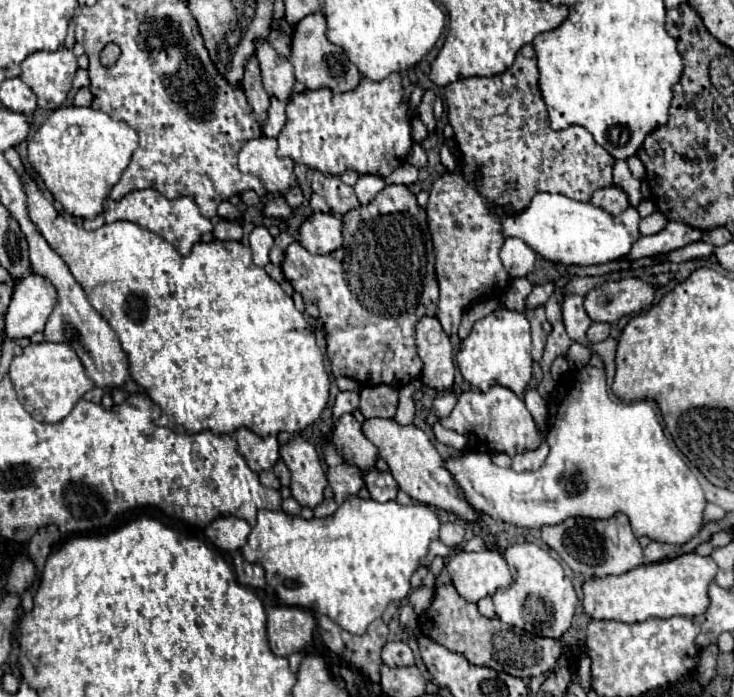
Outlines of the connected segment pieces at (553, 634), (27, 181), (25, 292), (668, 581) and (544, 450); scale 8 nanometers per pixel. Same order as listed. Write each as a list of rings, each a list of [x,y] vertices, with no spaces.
[[[519,543],[509,547],[505,551],[505,561],[513,571],[513,583],[493,595],[497,617],[503,623],[525,629],[533,635],[561,639],[571,627],[577,607],[577,593],[559,561],[535,543]]]
[[[23,171],[21,175],[21,183],[23,183],[23,191],[27,195],[27,211],[29,211],[29,219],[33,221],[33,225],[37,227],[37,231],[45,237],[45,241],[63,257],[63,261],[67,263],[71,275],[81,283],[89,303],[97,309],[97,313],[111,325],[111,329],[115,331],[121,349],[127,355],[129,361],[129,371],[131,371],[131,379],[141,385],[145,389],[145,393],[151,397],[151,401],[155,405],[159,405],[161,409],[161,417],[155,421],[161,427],[169,427],[173,431],[177,431],[179,435],[193,435],[193,433],[201,433],[201,431],[211,431],[215,435],[221,433],[233,433],[235,429],[249,429],[259,437],[269,437],[269,435],[279,435],[283,431],[297,435],[303,429],[307,429],[309,425],[313,425],[321,411],[327,405],[329,399],[329,391],[331,391],[331,381],[329,375],[325,371],[325,363],[323,363],[323,353],[315,341],[315,333],[311,329],[311,325],[305,321],[303,313],[295,309],[293,299],[279,287],[277,281],[273,281],[261,267],[257,267],[251,259],[251,249],[241,243],[241,241],[209,241],[209,243],[195,243],[191,255],[181,257],[171,243],[167,243],[163,237],[155,235],[153,231],[147,231],[135,223],[129,221],[115,221],[111,225],[103,225],[95,231],[87,231],[83,226],[77,225],[75,222],[69,223],[65,221],[53,207],[51,201],[47,201],[43,197],[43,193],[39,191],[39,187],[33,183],[33,179],[29,177],[27,171]]]
[[[31,273],[13,291],[11,305],[5,317],[5,337],[31,337],[45,329],[45,323],[57,303],[55,287],[41,275]]]
[[[697,553],[675,557],[673,561],[659,561],[651,565],[635,567],[633,571],[619,577],[591,579],[583,585],[585,613],[593,619],[609,619],[623,623],[641,623],[651,617],[671,619],[675,615],[697,617],[709,607],[709,585],[715,581],[717,563],[711,557]]]
[[[543,441],[537,449],[523,451],[519,455],[515,455],[511,469],[513,471],[535,471],[535,469],[539,469],[545,463],[547,453],[549,453],[549,445]]]

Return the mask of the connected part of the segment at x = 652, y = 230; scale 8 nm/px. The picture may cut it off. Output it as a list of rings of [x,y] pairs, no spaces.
[[[655,211],[653,215],[649,217],[643,217],[641,223],[639,223],[639,229],[641,229],[641,235],[655,235],[655,233],[661,233],[667,225],[667,219],[663,213]]]

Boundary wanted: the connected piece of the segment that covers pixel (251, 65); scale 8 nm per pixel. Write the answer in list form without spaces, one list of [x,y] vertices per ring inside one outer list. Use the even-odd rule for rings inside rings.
[[[251,55],[245,63],[245,79],[243,79],[243,91],[245,97],[249,101],[249,105],[253,107],[257,121],[263,123],[267,117],[267,109],[269,109],[269,95],[263,89],[263,81],[261,81],[261,71],[259,71],[259,61],[255,55]]]

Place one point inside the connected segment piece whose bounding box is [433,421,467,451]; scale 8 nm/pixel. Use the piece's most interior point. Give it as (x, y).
(447, 437)

